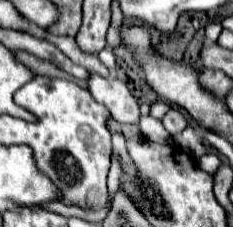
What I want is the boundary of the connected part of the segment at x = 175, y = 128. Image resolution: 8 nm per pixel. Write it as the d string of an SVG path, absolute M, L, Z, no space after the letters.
M169 109L167 115L161 119L161 123L171 135L177 135L179 131L183 131L187 127L187 119L177 109Z

